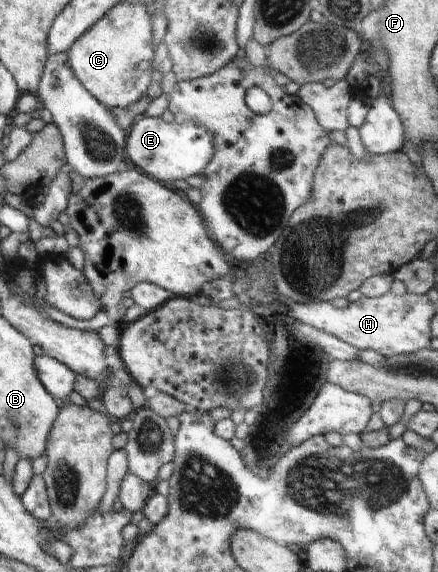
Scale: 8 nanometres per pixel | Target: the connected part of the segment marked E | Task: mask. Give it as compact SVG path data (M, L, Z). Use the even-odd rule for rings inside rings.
M143 115L127 131L126 153L135 166L139 167L139 170L145 171L147 175L157 179L159 183L182 188L188 178L199 175L203 171L203 167L207 167L211 163L215 153L215 135L213 130L209 131L197 123L195 125L193 123L177 123L177 119L165 121L161 117Z

